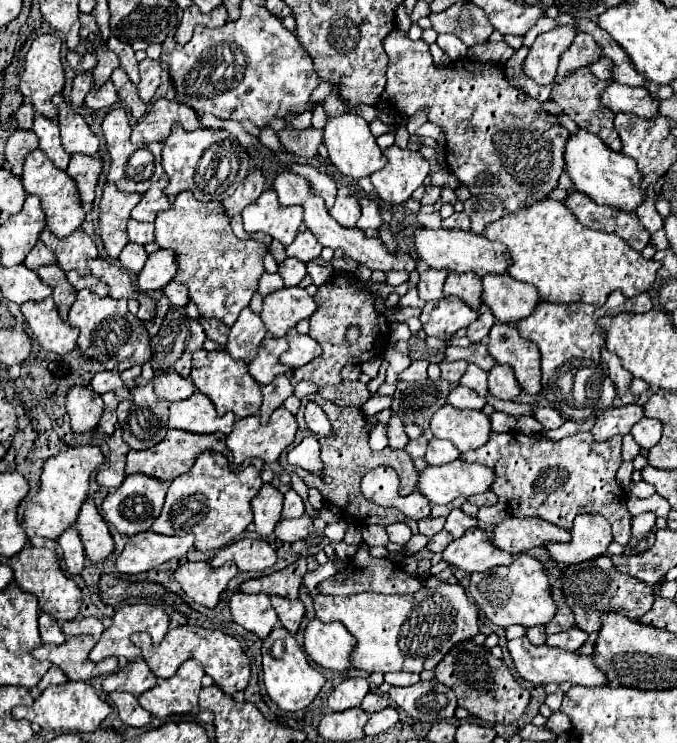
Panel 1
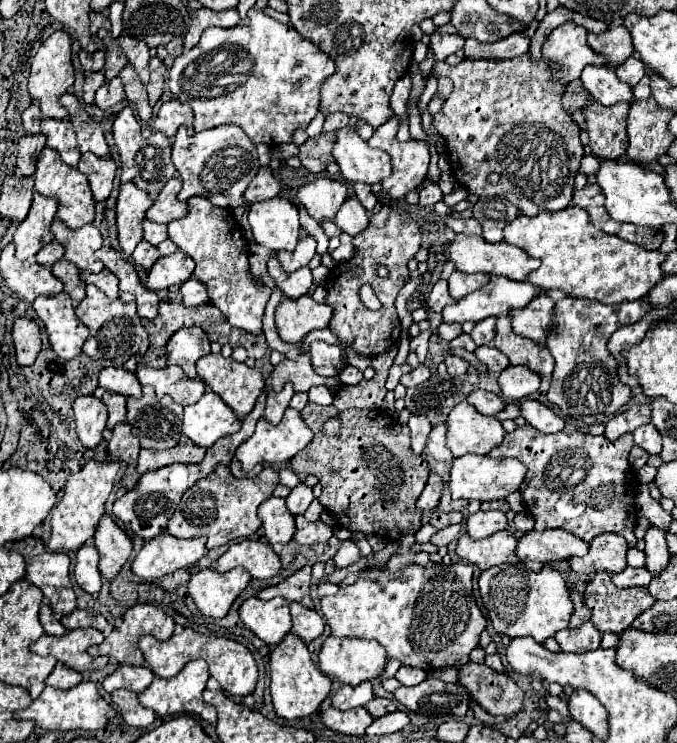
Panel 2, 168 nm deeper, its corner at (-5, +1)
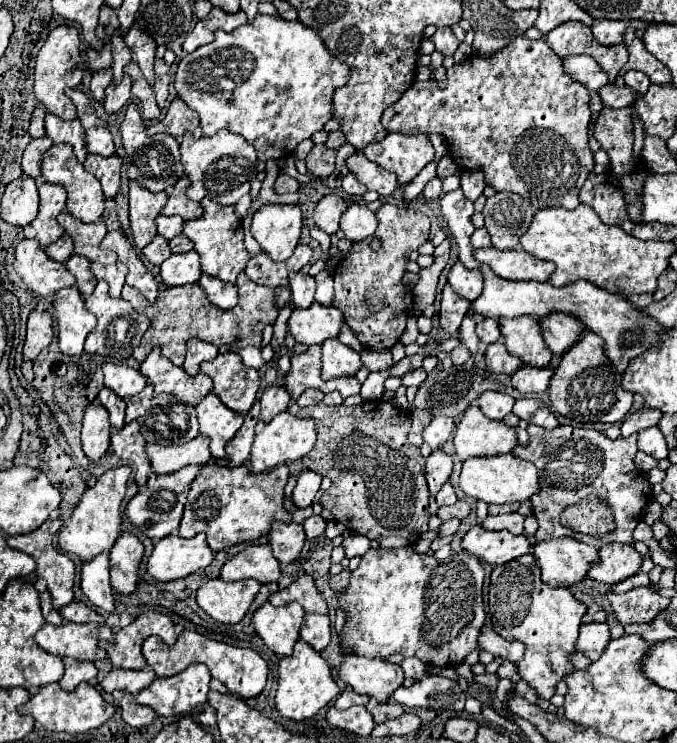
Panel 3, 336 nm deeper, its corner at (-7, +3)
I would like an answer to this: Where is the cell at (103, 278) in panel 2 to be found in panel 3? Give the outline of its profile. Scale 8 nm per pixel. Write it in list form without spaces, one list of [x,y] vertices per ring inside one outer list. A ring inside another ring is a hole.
[[[92,263],[90,269],[92,269],[96,279],[104,279],[110,285],[112,297],[120,297],[120,291],[122,291],[122,285],[124,285],[124,277],[126,277],[126,265],[114,263],[114,265],[104,267],[104,265]]]

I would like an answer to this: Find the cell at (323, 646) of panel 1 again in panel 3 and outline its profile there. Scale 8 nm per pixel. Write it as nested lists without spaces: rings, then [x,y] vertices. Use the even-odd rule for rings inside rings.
[[[356,653],[344,655],[338,667],[338,677],[356,693],[372,695],[378,701],[386,701],[404,681],[400,665],[382,657],[368,659]]]

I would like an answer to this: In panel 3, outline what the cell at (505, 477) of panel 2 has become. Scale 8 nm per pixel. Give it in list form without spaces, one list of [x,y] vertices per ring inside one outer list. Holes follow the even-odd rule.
[[[510,453],[466,459],[464,465],[462,465],[458,485],[468,497],[484,501],[484,503],[496,503],[496,505],[526,501],[540,489],[538,487],[538,469],[536,469],[536,465],[532,461],[516,459]]]

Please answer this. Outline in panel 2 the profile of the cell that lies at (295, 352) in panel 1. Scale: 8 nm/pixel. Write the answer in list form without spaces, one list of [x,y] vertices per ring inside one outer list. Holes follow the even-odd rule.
[[[314,341],[310,343],[310,357],[312,365],[330,365],[330,367],[344,367],[344,357],[340,353],[340,347],[328,345],[324,341]]]

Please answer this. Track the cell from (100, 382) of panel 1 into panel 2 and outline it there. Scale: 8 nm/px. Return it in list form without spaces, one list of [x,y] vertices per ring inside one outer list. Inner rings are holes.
[[[118,367],[102,369],[98,375],[98,385],[106,391],[114,391],[114,393],[120,393],[126,397],[142,395],[142,387],[140,387],[140,381],[136,379],[136,375],[132,371],[118,369]]]

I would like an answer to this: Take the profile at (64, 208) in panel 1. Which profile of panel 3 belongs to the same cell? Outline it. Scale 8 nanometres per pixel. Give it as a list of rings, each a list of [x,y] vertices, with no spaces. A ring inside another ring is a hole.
[[[52,145],[44,157],[42,157],[42,179],[46,183],[54,183],[54,185],[62,185],[68,193],[68,201],[66,201],[66,211],[76,217],[82,223],[96,223],[102,213],[104,213],[104,195],[102,195],[102,187],[100,181],[88,173],[82,163],[76,161],[72,147],[70,145]]]

